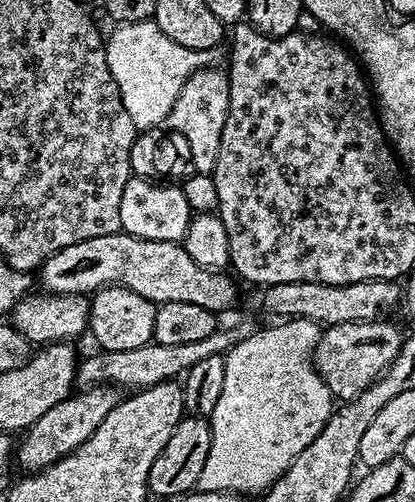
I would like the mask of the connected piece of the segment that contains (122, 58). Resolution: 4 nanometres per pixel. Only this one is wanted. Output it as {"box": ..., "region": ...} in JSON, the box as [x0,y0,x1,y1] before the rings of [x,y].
{"box":[105,19,218,129],"region":[[[152,19],[122,23],[112,29],[114,31],[110,35],[108,32],[105,39],[107,65],[111,69],[111,77],[115,77],[115,85],[119,85],[119,93],[127,113],[131,113],[131,121],[139,129],[162,126],[175,105],[175,97],[179,97],[179,89],[183,89],[191,73],[218,62],[216,50],[187,49],[171,41],[171,37],[167,37],[167,33],[163,33]]]}

